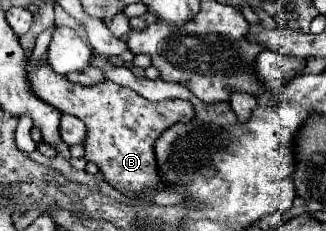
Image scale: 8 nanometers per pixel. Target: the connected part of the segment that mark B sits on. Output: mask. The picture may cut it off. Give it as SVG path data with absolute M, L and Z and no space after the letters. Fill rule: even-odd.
M45 58L37 66L37 72L31 72L29 66L29 80L33 90L41 100L55 106L63 114L71 114L81 118L87 128L85 146L85 160L95 162L115 190L123 192L129 198L141 198L145 190L161 190L165 182L157 172L153 144L155 140L173 124L183 122L189 124L195 118L195 110L187 100L161 100L149 102L131 88L123 88L111 80L103 80L99 84L81 86L71 84L65 76L55 74Z

